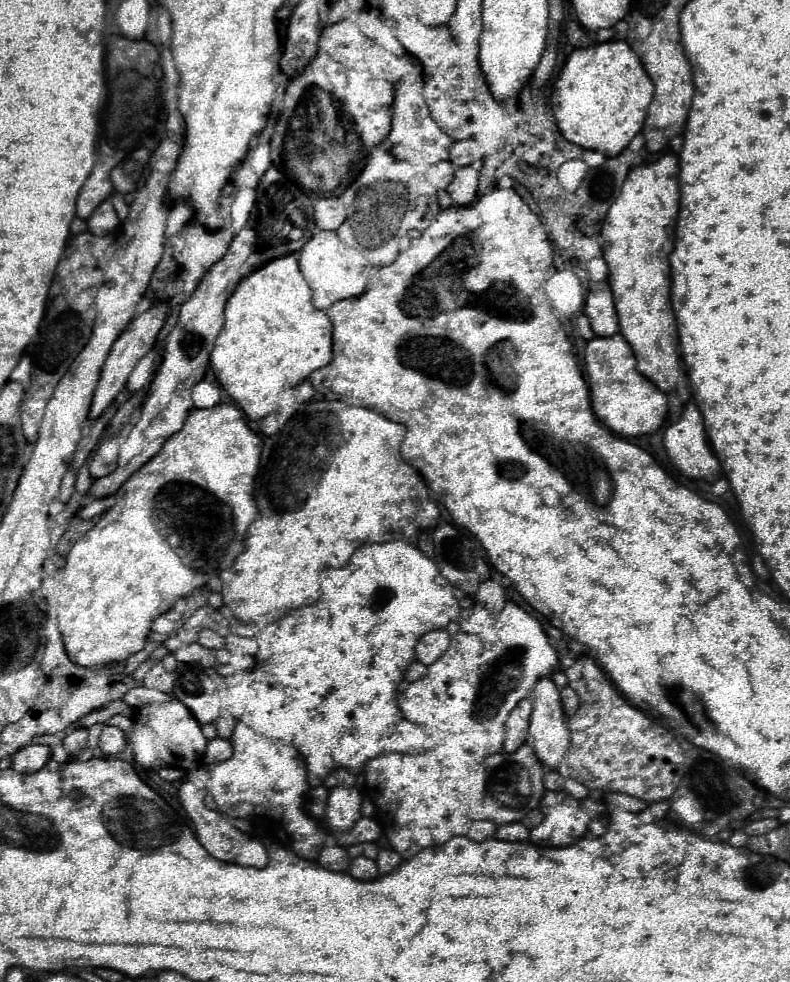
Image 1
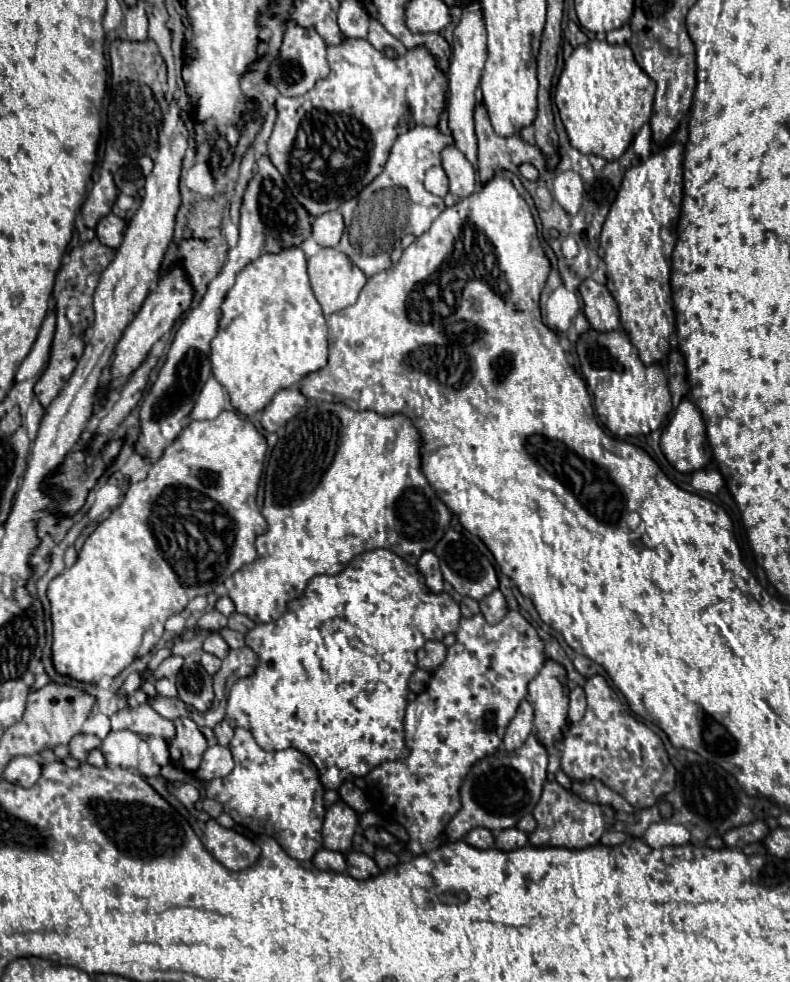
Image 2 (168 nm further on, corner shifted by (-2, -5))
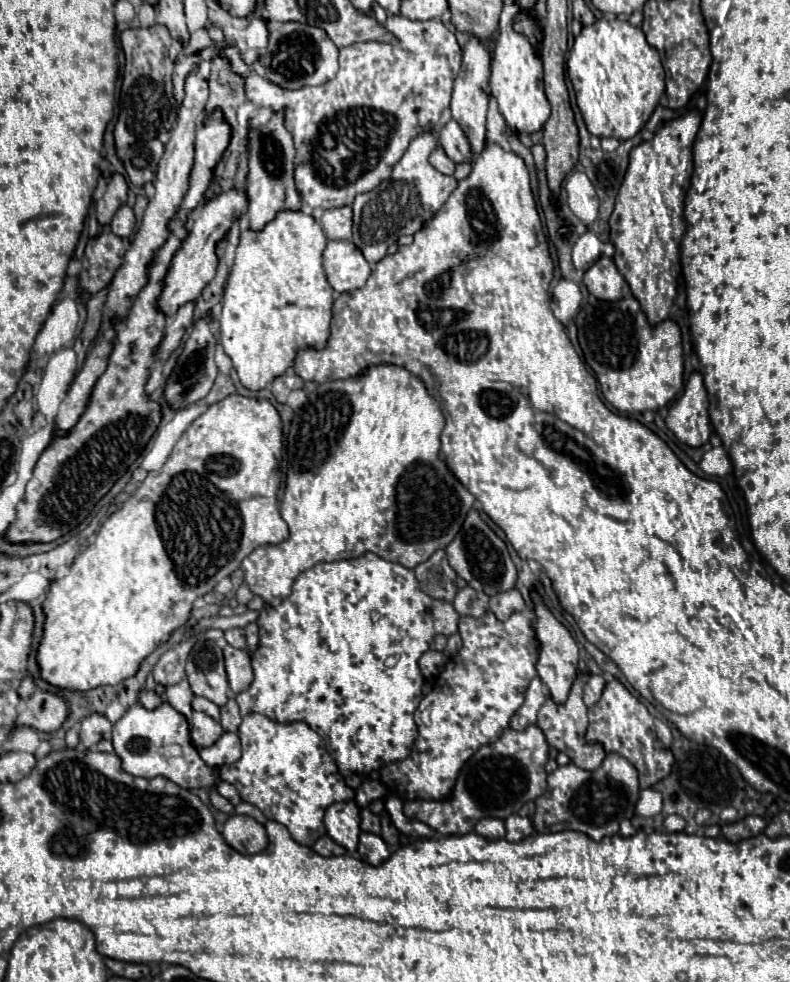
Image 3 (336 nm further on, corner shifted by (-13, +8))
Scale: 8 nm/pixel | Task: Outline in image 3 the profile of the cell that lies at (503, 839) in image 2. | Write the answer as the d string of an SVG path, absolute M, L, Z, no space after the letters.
M512 814L506 818L506 840L508 842L520 842L532 832L534 832L534 826L530 818L522 818L518 814Z

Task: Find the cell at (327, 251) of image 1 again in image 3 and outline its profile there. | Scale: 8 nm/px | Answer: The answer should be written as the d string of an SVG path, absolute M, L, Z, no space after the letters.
M328 240L324 270L330 286L338 294L362 288L370 276L370 264L362 258L362 252L346 240Z

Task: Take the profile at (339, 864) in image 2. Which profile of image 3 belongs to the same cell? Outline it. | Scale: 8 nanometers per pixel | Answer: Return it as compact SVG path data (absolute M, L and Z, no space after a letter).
M324 834L322 838L318 838L312 848L314 848L318 854L322 854L322 856L342 856L342 854L346 854L346 850L344 850L342 846L338 846L328 834Z

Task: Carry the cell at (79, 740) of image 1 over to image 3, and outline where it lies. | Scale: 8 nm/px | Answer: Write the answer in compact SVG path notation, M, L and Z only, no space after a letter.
M92 714L92 716L82 720L80 742L86 748L92 748L100 740L110 740L110 738L112 738L112 724L102 714Z

